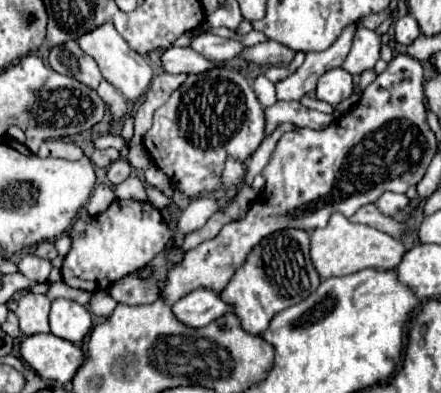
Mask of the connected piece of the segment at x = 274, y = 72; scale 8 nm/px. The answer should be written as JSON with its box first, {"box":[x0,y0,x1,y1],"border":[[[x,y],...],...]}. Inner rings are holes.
{"box":[265,53,303,83],"border":[[[299,53],[297,57],[295,57],[295,61],[293,63],[289,63],[289,65],[285,65],[285,67],[269,67],[267,69],[267,73],[265,73],[265,77],[269,79],[269,81],[273,81],[273,83],[277,83],[277,81],[281,81],[281,79],[285,79],[285,77],[289,77],[301,63],[303,63],[303,53]]]}

